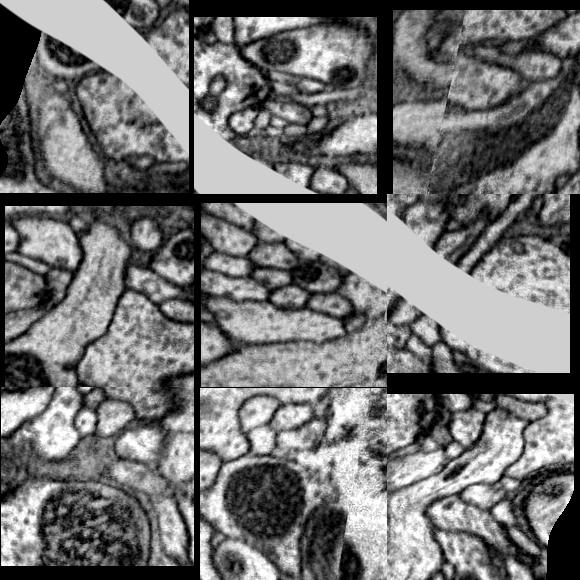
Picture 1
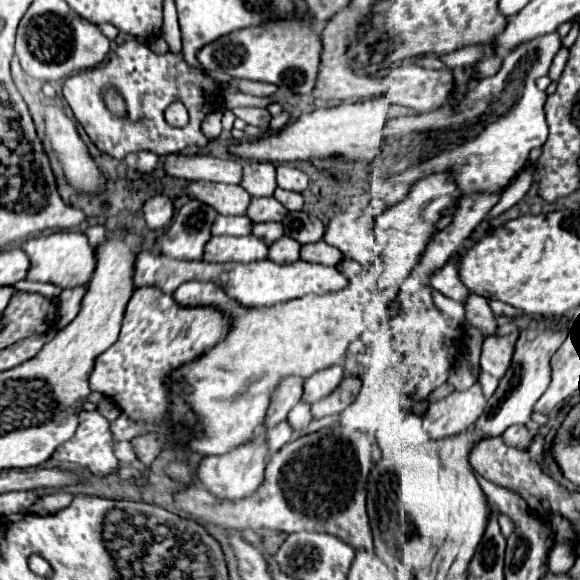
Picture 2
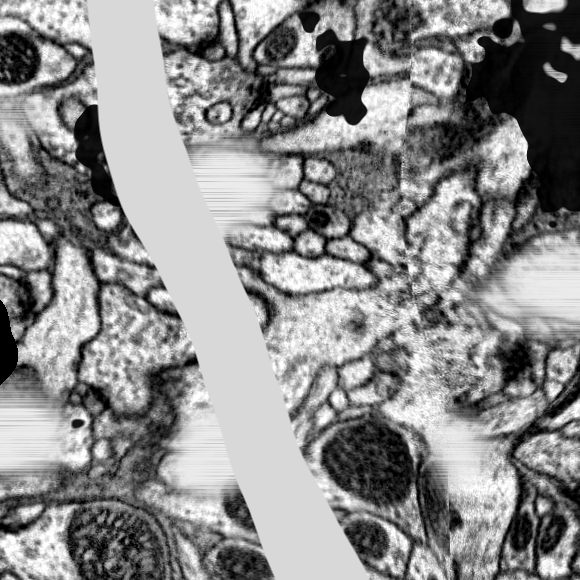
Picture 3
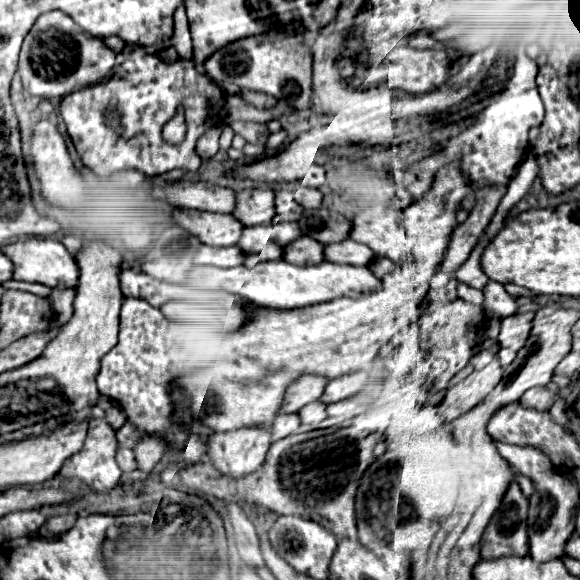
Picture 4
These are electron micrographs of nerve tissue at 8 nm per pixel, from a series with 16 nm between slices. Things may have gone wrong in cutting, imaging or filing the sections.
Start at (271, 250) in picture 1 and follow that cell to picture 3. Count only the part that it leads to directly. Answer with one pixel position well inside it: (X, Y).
(282, 203)

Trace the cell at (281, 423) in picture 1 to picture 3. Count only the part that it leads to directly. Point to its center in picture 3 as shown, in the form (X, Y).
(358, 373)

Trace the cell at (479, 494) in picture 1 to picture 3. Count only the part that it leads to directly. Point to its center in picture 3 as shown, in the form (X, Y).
(577, 428)

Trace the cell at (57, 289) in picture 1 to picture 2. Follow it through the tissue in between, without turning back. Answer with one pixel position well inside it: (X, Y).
(70, 301)

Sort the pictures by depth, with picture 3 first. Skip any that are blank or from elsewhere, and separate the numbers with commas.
3, 2, 4, 1

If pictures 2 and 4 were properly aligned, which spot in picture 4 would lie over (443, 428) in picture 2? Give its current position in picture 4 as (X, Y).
(459, 408)

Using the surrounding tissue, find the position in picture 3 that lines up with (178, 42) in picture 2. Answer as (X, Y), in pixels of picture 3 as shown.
(234, 45)

